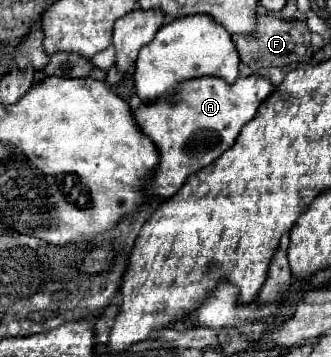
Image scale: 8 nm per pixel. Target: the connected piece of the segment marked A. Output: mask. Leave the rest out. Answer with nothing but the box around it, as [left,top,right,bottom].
[133,74,273,198]

